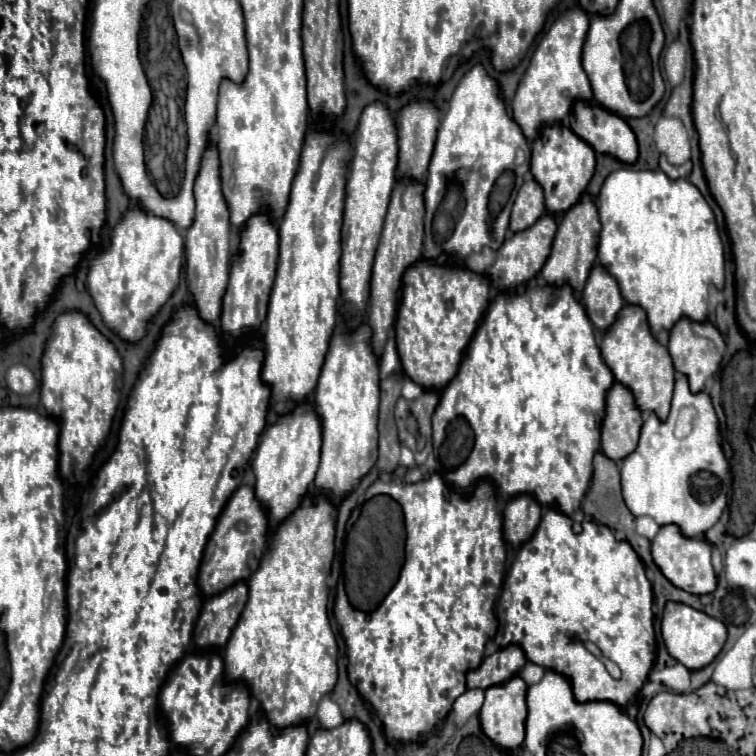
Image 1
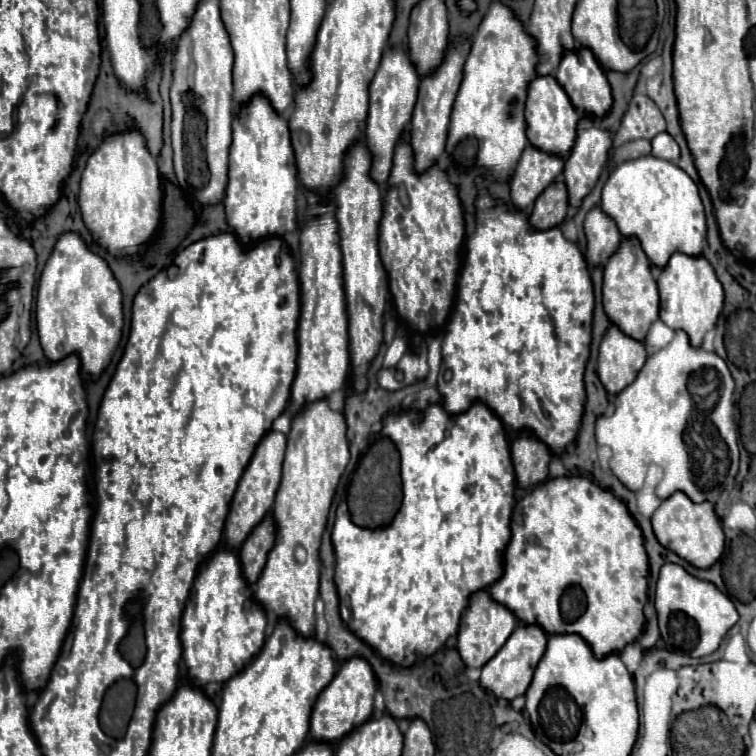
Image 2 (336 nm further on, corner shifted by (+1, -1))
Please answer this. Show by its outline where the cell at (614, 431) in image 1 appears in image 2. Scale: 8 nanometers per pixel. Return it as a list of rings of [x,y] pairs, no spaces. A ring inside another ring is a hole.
[[[609,325],[599,345],[597,359],[597,373],[607,393],[615,395],[623,391],[637,377],[645,361],[645,343],[625,335],[617,325]]]

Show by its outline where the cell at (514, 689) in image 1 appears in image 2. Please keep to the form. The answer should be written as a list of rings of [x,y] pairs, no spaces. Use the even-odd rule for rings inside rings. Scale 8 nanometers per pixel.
[[[519,625],[511,633],[507,643],[497,651],[497,655],[491,657],[487,665],[483,665],[481,679],[479,679],[481,685],[485,689],[491,689],[497,697],[505,697],[507,701],[515,699],[517,695],[523,695],[531,683],[539,659],[545,653],[545,645],[547,645],[547,633],[539,629],[539,625]]]

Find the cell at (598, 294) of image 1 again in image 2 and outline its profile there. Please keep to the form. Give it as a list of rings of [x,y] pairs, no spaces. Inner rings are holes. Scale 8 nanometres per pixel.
[[[597,205],[585,217],[587,251],[585,257],[591,265],[603,265],[609,255],[619,247],[621,233],[615,221]]]

